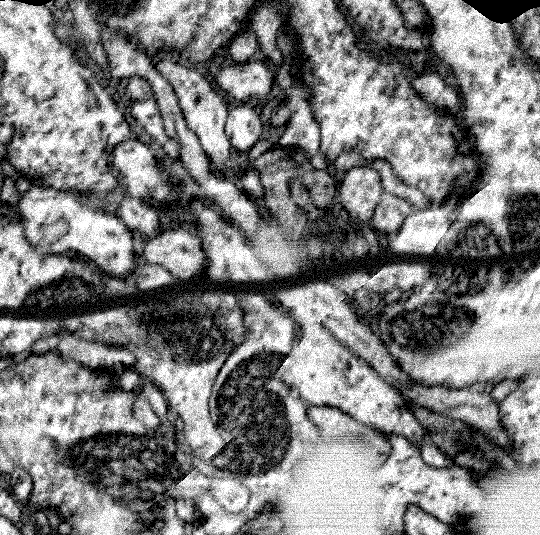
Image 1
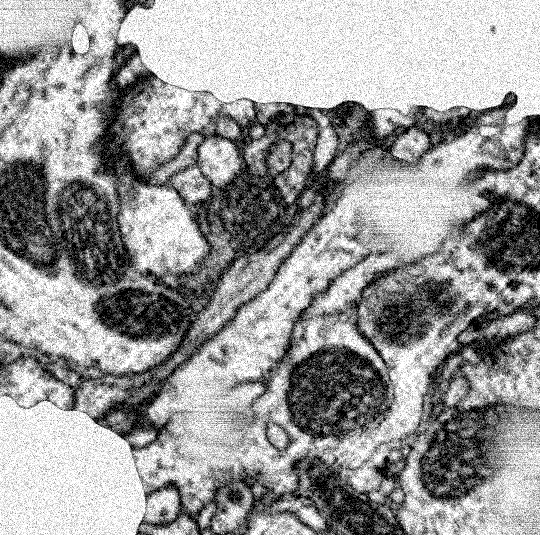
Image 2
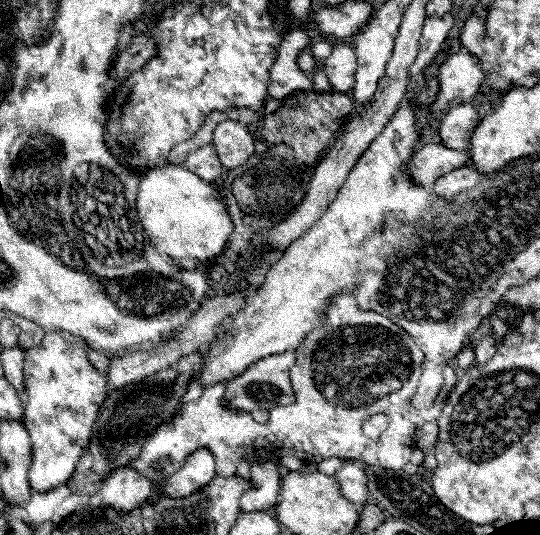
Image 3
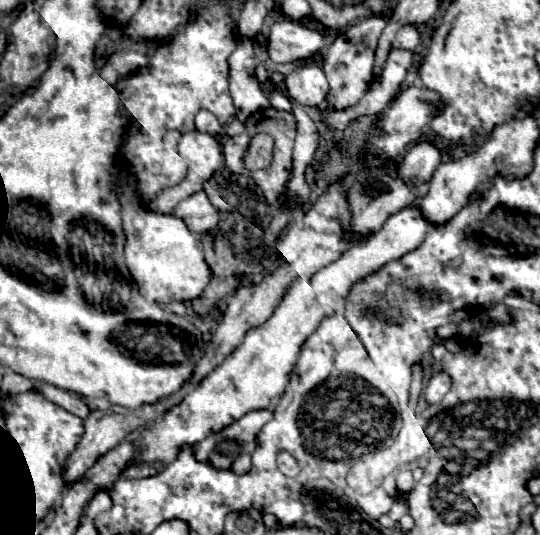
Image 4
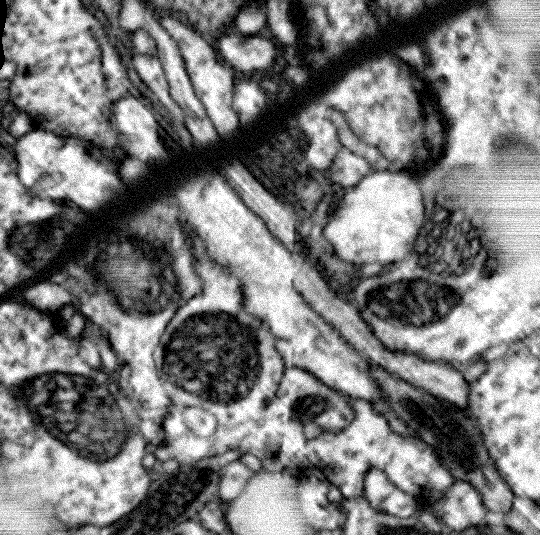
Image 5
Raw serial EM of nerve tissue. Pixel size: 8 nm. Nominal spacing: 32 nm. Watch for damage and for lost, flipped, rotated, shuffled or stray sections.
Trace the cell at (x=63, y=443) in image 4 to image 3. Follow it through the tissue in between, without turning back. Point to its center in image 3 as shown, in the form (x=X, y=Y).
(x=64, y=392)

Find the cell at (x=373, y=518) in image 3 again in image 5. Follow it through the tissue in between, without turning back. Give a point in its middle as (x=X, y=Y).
(x=211, y=517)

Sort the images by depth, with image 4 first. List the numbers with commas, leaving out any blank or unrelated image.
4, 2, 1, 5, 3

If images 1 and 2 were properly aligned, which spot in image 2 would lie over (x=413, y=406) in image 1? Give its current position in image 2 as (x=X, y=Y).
(x=161, y=387)

